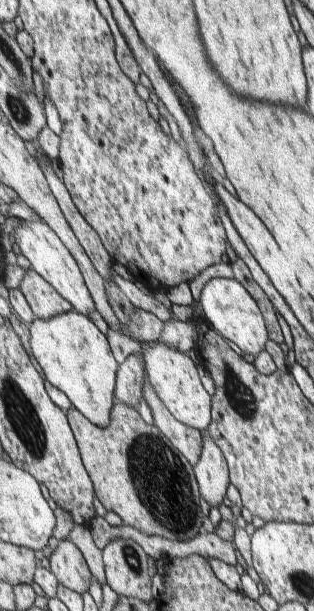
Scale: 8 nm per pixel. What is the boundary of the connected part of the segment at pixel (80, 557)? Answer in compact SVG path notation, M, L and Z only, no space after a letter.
M68 538L59 545L49 558L51 571L69 589L83 595L90 590L94 576L84 553Z

